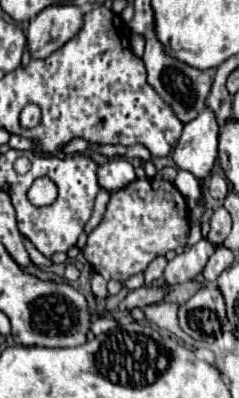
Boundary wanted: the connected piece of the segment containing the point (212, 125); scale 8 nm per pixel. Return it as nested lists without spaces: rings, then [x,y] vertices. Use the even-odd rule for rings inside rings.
[[[204,106],[204,112],[184,124],[184,132],[172,150],[172,158],[178,168],[192,172],[196,178],[206,178],[218,156],[218,122],[212,110]]]

